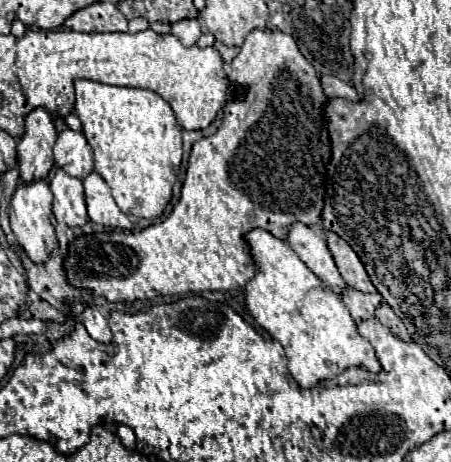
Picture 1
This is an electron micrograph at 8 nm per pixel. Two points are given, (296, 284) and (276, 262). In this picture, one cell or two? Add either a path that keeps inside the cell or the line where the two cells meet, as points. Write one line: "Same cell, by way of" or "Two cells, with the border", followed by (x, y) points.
Same cell, by way of (297, 283)

